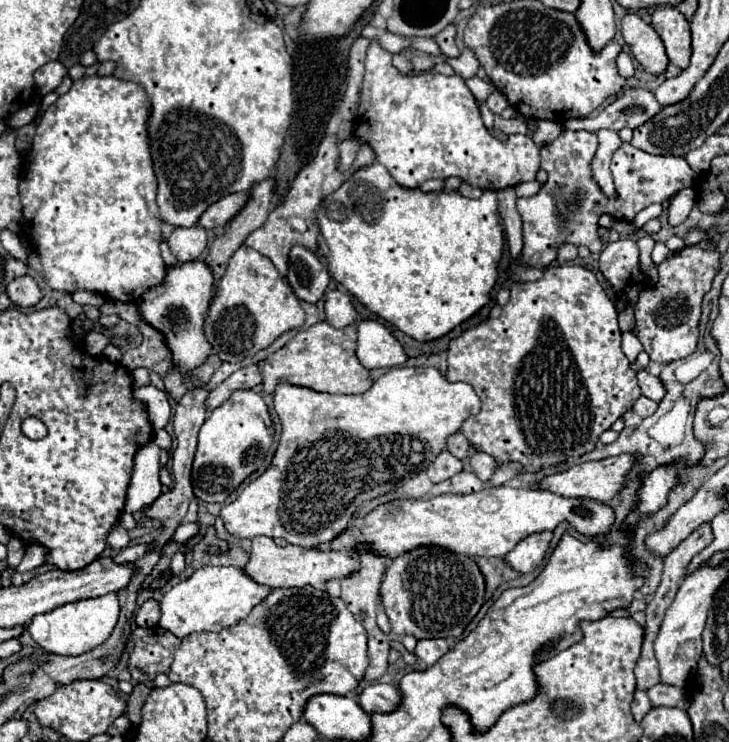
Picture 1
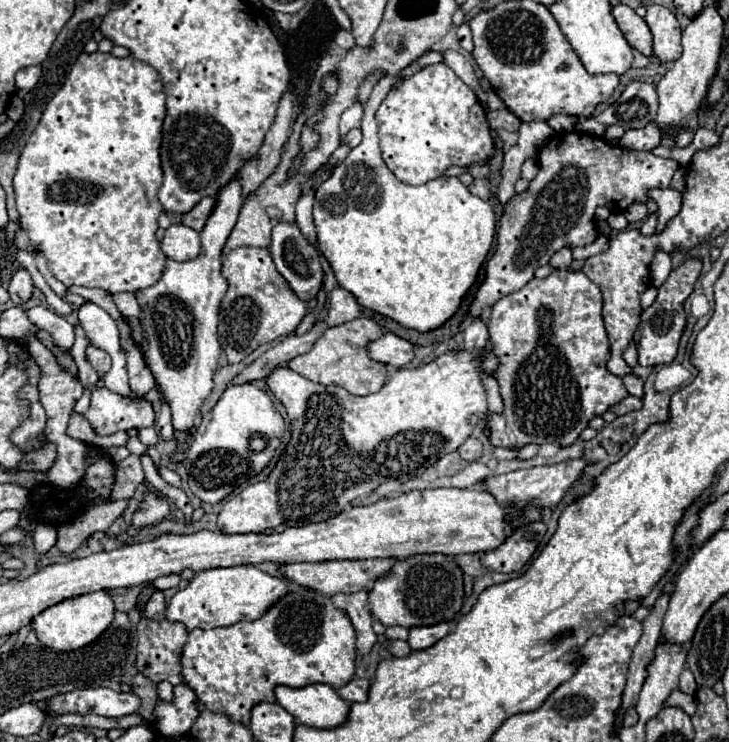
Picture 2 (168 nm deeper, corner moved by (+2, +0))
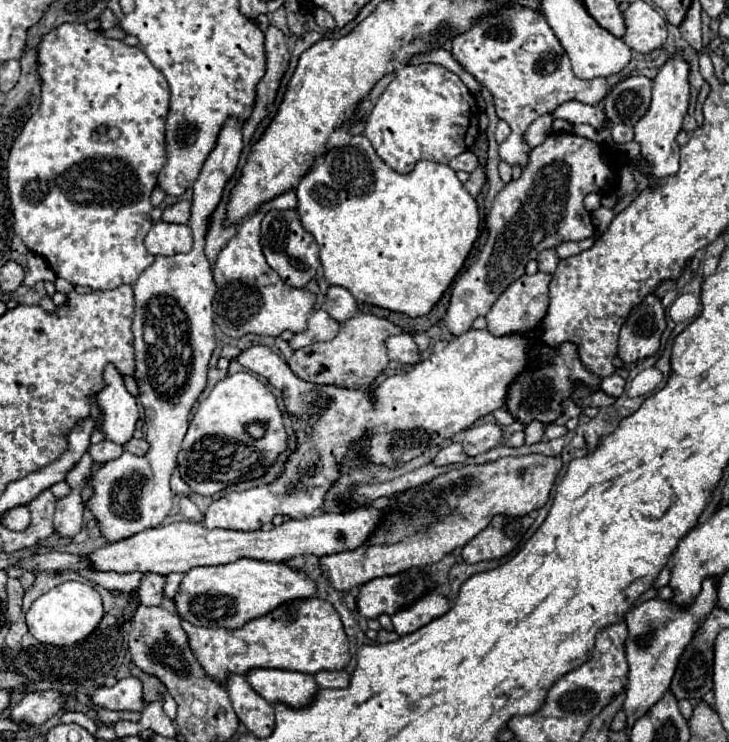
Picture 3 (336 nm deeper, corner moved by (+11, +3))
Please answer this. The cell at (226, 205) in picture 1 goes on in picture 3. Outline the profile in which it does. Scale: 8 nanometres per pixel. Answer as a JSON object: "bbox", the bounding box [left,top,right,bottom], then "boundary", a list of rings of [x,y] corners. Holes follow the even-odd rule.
{"bbox":[161,201,191,223],"boundary":[[[177,201],[177,203],[163,209],[161,219],[165,223],[187,223],[189,213],[191,213],[191,203],[189,201]]]}

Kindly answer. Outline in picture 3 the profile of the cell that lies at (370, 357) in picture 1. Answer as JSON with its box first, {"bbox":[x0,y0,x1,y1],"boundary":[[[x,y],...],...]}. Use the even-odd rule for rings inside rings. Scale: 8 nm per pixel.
{"bbox":[387,333,421,365],"boundary":[[[409,333],[393,335],[387,339],[387,351],[389,359],[401,361],[401,365],[417,365],[421,363],[421,353],[417,349],[417,343]]]}

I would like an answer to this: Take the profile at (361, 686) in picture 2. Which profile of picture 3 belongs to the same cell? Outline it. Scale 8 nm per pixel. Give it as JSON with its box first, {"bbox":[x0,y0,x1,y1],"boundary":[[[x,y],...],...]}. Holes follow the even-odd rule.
{"bbox":[315,671,349,689],"boundary":[[[319,671],[315,673],[315,681],[319,687],[343,689],[349,685],[349,673],[347,671]]]}

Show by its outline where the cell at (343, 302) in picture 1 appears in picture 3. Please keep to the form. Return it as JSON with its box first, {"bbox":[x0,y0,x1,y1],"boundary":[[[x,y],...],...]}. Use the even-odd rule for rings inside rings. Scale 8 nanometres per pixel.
{"bbox":[323,287,357,323],"boundary":[[[329,287],[327,295],[325,295],[325,303],[323,309],[339,323],[343,323],[345,319],[351,319],[357,313],[357,303],[353,299],[353,295],[345,289],[345,287]]]}

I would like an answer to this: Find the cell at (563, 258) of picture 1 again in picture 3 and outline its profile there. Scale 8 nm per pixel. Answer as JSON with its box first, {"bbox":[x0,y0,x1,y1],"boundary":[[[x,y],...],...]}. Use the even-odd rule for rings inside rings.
{"bbox":[537,249,559,275],"boundary":[[[547,249],[547,251],[539,253],[539,257],[537,257],[537,263],[539,263],[539,271],[543,271],[543,273],[549,273],[549,275],[551,275],[551,273],[557,269],[559,257],[557,257],[555,249]]]}

